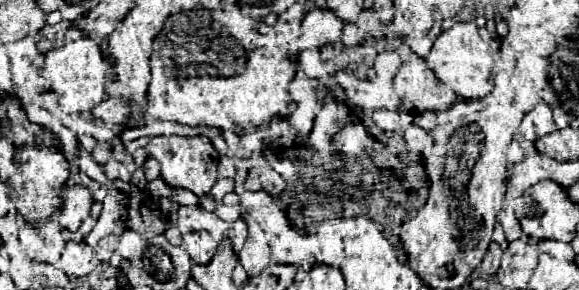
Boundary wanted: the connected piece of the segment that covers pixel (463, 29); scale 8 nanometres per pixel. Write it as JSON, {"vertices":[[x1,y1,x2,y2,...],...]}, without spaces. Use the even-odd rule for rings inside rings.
{"vertices":[[457,22,455,26,441,30,433,40,433,50,427,56,431,70,461,98,481,98,487,94,487,78,493,68,495,52,489,48,487,40,479,36,475,22]]}

